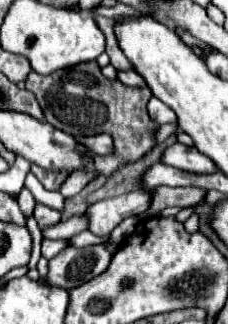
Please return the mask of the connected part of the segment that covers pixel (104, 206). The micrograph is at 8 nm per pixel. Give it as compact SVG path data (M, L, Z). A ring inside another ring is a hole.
M129 192L117 198L95 202L87 208L87 228L95 236L109 236L109 232L129 216L143 214L149 206L151 194L149 192Z

